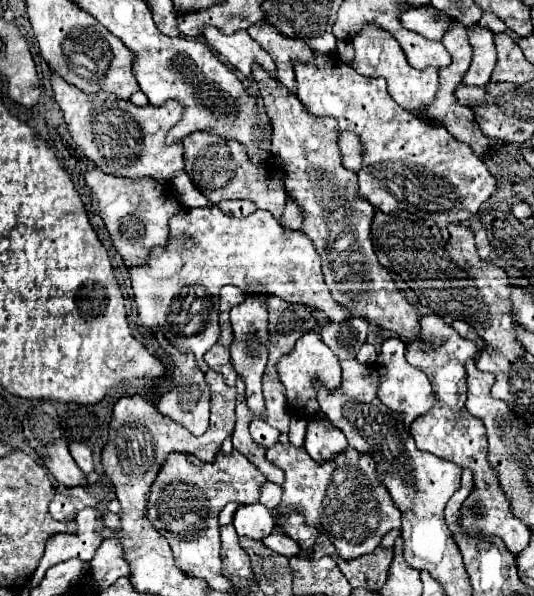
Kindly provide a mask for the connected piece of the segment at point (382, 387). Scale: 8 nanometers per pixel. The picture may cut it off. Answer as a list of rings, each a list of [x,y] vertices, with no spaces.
[[[397,336],[387,338],[383,342],[383,348],[379,352],[375,368],[381,374],[381,384],[379,385],[377,396],[388,408],[393,408],[393,410],[397,410],[399,414],[405,416],[405,426],[407,428],[411,426],[411,422],[417,416],[421,416],[421,414],[425,414],[425,412],[429,412],[433,408],[435,394],[431,390],[431,382],[425,376],[425,372],[421,372],[419,368],[415,368],[415,366],[411,366],[407,362],[407,358],[405,358],[405,344]]]

